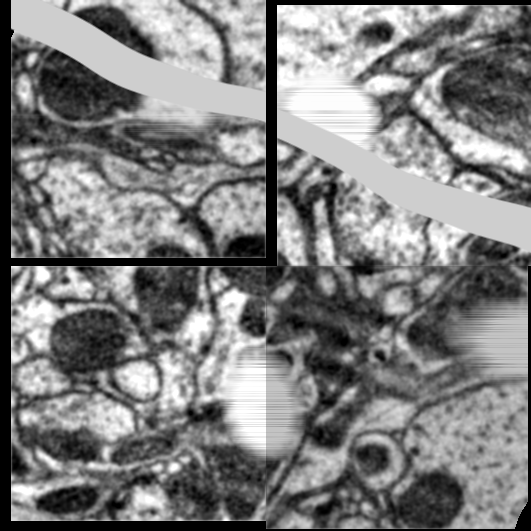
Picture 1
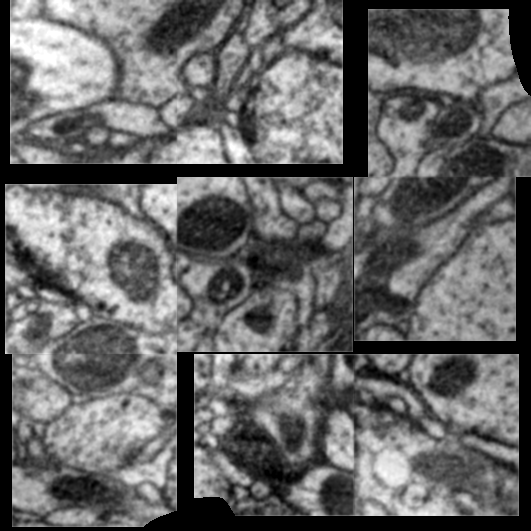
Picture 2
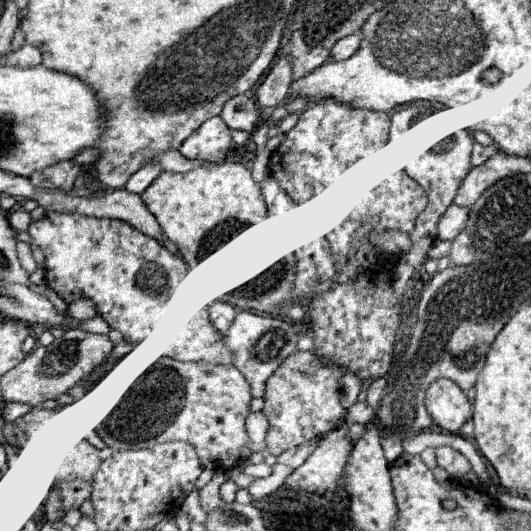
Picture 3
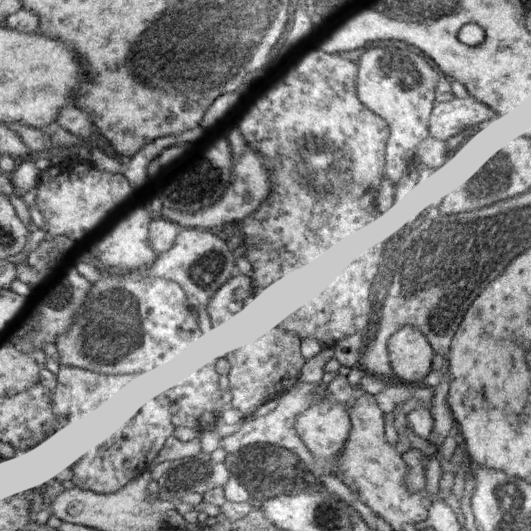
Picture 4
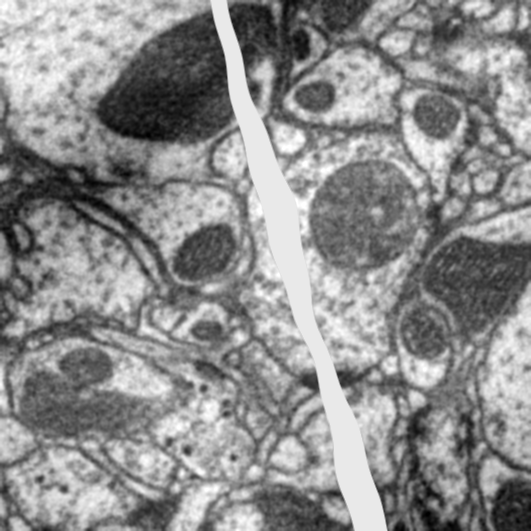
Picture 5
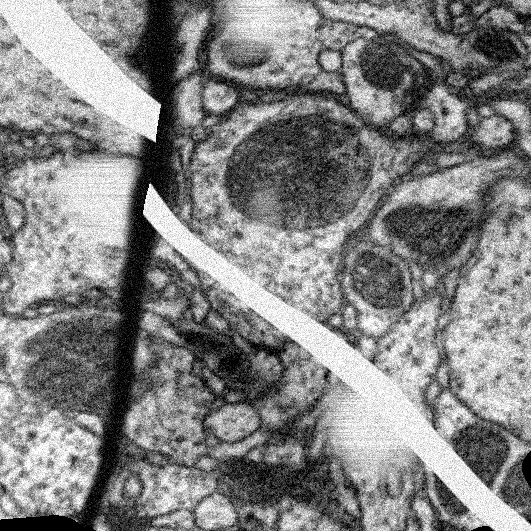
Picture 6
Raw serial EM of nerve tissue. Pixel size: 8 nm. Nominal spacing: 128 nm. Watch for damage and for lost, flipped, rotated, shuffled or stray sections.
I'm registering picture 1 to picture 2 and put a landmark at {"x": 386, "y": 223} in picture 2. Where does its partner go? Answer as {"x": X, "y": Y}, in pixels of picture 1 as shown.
{"x": 414, "y": 342}

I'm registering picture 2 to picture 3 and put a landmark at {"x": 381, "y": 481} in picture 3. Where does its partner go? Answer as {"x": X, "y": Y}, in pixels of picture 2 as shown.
{"x": 340, "y": 412}

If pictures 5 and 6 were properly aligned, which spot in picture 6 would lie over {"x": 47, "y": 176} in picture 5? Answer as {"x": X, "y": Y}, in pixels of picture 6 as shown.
{"x": 37, "y": 149}

